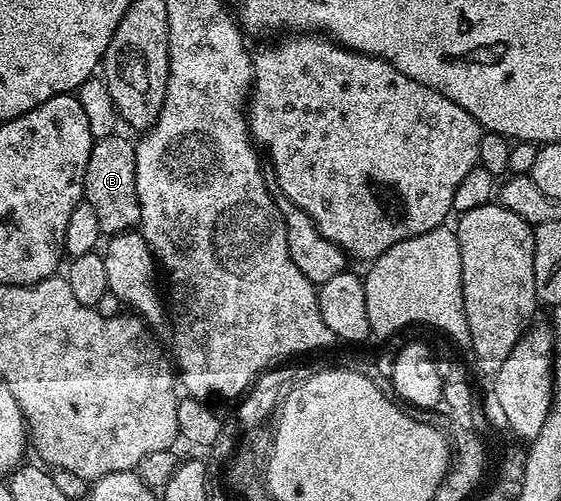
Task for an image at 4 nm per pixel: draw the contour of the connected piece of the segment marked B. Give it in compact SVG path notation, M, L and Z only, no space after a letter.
M115 134L95 139L88 158L82 187L84 203L92 206L92 210L96 210L100 230L107 237L135 231L142 223L140 202L136 194L135 141L122 135Z

